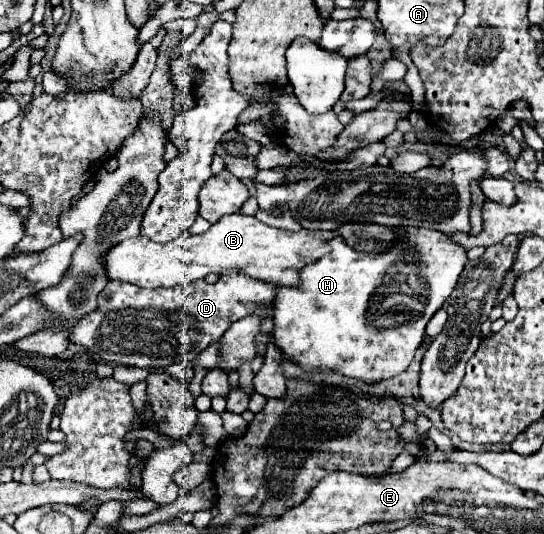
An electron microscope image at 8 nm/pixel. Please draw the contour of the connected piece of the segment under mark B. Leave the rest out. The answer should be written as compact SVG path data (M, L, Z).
M241 213L225 215L217 223L209 227L209 231L201 235L177 237L171 243L155 243L149 237L137 235L133 239L121 241L115 245L107 257L107 277L119 279L127 283L135 283L141 287L171 287L183 285L197 279L203 279L209 273L223 271L243 271L255 279L275 283L275 285L299 285L299 271L307 263L321 259L329 253L327 241L333 237L343 237L347 245L365 253L381 253L393 245L393 237L397 235L395 227L377 225L377 223L345 223L339 225L337 231L309 231L301 229L299 233L269 227L255 217L245 217Z

